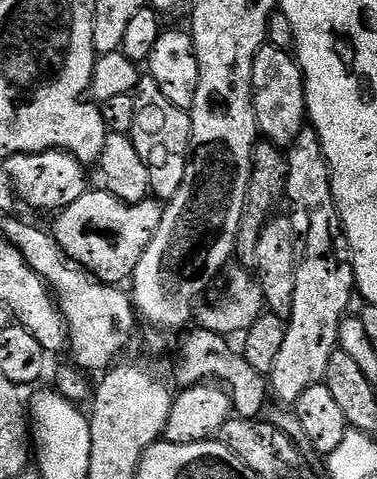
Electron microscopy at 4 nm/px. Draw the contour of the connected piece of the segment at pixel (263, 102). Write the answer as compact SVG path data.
M265 46L253 62L253 106L259 123L259 131L270 143L280 150L290 148L308 123L307 95L303 72L299 61L291 52Z

